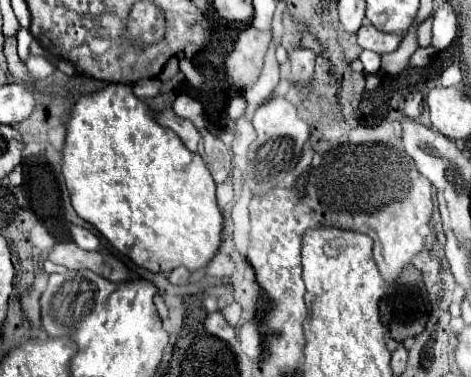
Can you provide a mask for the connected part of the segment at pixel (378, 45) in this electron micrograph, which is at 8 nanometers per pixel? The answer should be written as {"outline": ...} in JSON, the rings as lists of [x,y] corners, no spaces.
{"outline":[[[369,21],[363,23],[363,27],[357,31],[357,41],[363,49],[369,49],[369,51],[375,51],[379,55],[385,55],[385,53],[391,53],[399,47],[403,35],[391,35],[391,33],[383,33],[379,29],[375,29]]]}

